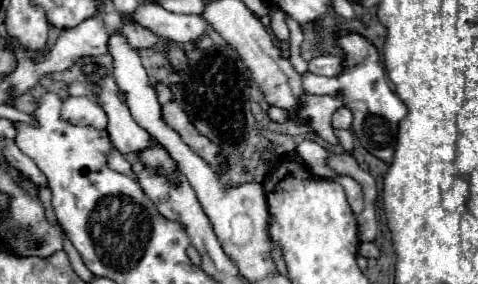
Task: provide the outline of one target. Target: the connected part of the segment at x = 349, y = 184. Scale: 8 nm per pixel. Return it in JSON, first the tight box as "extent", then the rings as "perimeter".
{"extent":[334,176,364,214],"perimeter":[[[338,176],[334,178],[334,182],[342,184],[342,188],[346,190],[346,196],[348,196],[348,202],[352,206],[352,212],[354,214],[360,214],[362,208],[364,208],[364,202],[362,202],[362,188],[356,180],[352,180],[350,176]]]}

